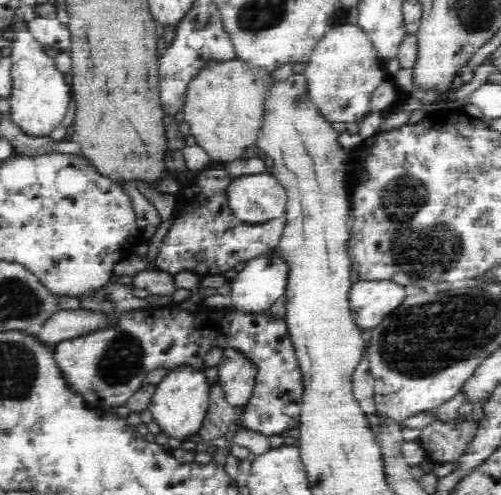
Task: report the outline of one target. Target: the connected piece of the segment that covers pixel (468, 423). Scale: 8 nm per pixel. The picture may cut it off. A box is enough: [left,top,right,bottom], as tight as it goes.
[417,411,479,466]

